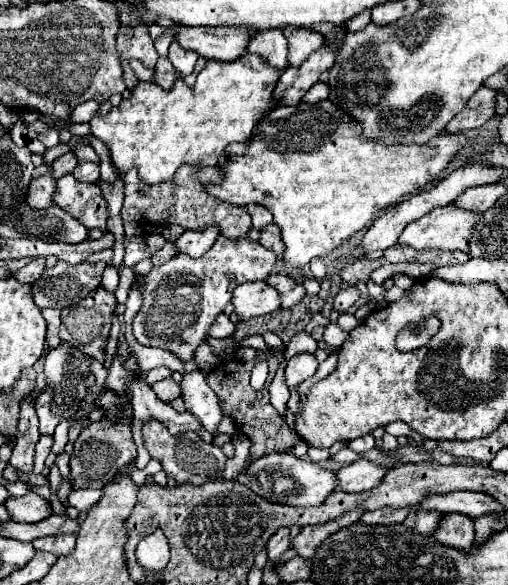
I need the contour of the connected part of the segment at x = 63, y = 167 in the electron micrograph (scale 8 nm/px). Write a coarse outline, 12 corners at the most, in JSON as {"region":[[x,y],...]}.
{"region":[[74,151],[52,163],[54,179],[72,173],[78,165]]}

